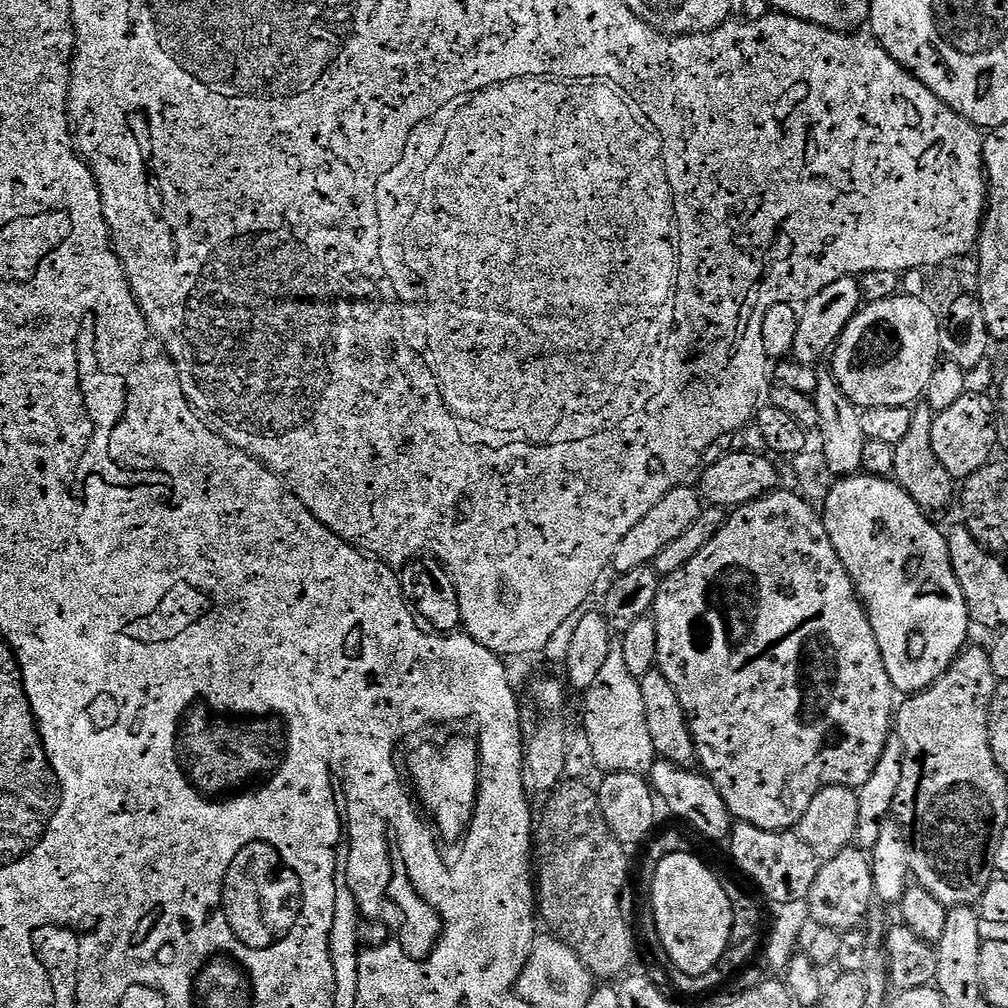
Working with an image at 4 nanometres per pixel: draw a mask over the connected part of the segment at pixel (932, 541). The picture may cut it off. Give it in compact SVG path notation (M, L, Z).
M867 474L845 476L848 476L845 480L837 479L833 483L824 499L824 525L830 534L830 542L834 542L834 550L838 550L838 558L842 558L842 566L846 566L850 574L860 603L868 614L893 689L903 694L920 692L942 678L942 674L946 674L946 670L969 643L970 619L966 598L963 597L962 586L951 565L948 537L928 521L931 519L895 479Z

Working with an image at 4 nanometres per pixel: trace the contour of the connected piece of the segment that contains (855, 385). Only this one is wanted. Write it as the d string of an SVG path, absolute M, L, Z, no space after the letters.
M896 294L892 298L884 298L867 306L863 305L855 315L853 315L841 329L840 339L837 340L832 350L832 365L830 371L833 375L833 380L839 386L844 394L853 405L861 410L879 410L882 408L905 409L915 405L919 397L920 399L927 393L930 380L934 376L934 372L938 368L942 360L941 338L943 336L942 322L938 320L937 311L929 302L922 301L918 297L910 295Z

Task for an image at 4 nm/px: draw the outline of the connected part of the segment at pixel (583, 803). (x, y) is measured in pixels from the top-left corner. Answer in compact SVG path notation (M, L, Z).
M569 780L556 785L551 792L547 793L544 804L544 813L539 813L538 823L534 828L534 883L536 886L536 903L538 905L538 916L541 921L548 923L547 931L561 940L592 973L593 977L600 982L612 982L617 978L623 977L629 971L632 959L636 956L636 928L632 925L632 915L636 912L636 904L632 901L632 892L628 889L628 852L629 849L614 838L610 826L606 826L606 818L600 809L600 797L597 789L588 785L584 780Z

